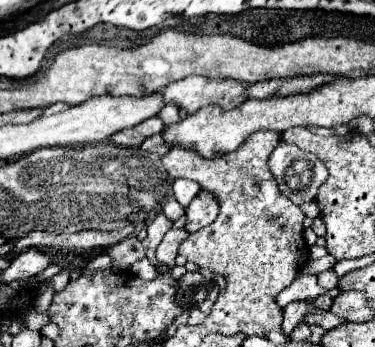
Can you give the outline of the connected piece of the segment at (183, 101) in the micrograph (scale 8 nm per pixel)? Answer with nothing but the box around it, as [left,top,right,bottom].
[160,75,248,115]

